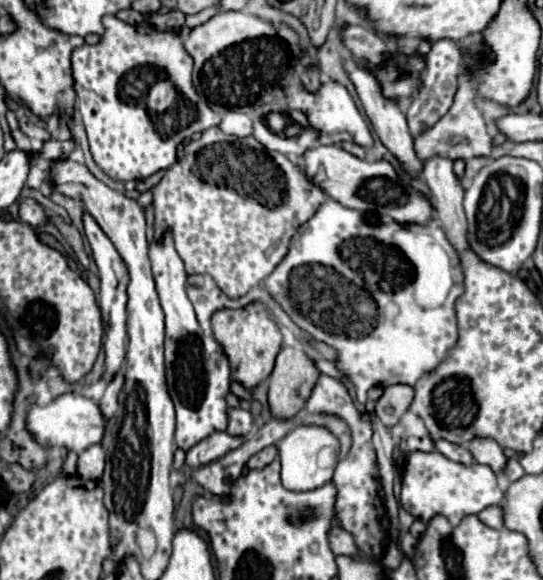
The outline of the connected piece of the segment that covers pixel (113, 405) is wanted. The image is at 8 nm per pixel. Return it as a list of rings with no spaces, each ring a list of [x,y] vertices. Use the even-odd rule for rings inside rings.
[[[118,372],[114,376],[114,380],[108,384],[102,400],[100,400],[100,410],[102,410],[102,416],[106,420],[110,420],[118,408],[118,394],[120,394],[120,388],[122,388],[122,382],[124,382],[124,376],[122,372]]]

